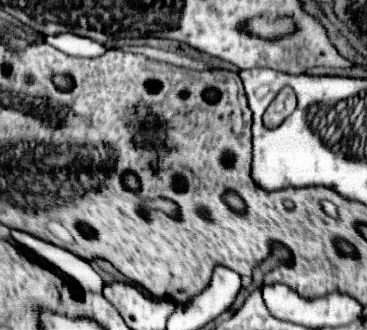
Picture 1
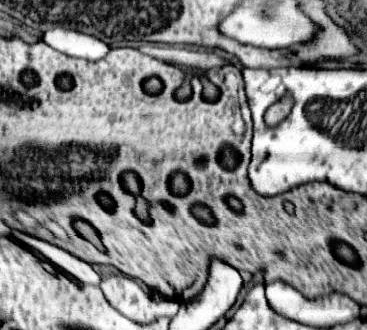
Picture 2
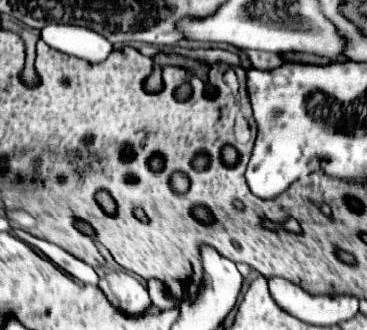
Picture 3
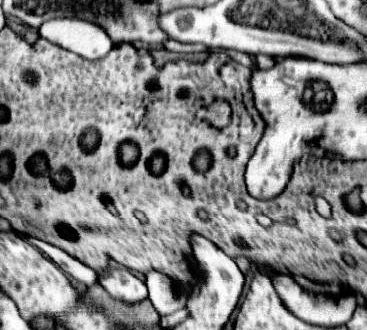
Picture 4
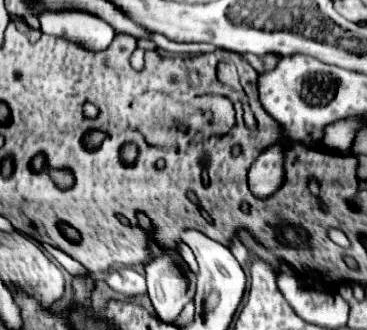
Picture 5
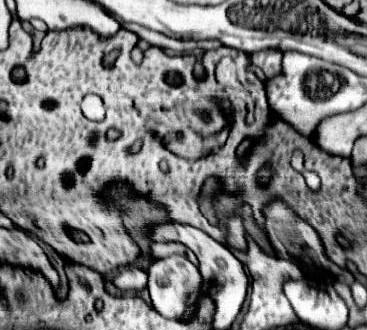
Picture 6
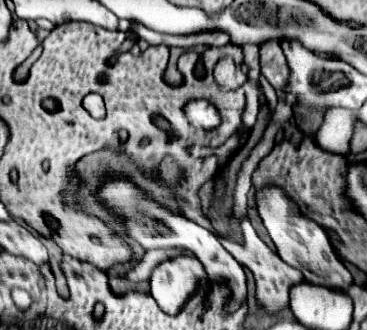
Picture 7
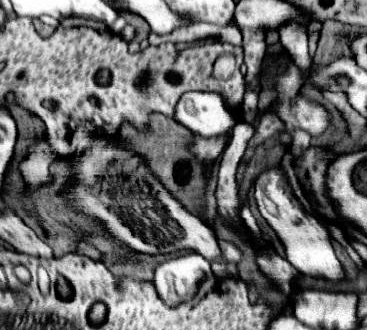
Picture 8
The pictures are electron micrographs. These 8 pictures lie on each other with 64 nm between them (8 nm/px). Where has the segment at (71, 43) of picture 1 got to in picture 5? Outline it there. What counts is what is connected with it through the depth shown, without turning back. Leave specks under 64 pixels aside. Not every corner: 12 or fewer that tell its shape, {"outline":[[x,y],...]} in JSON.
{"outline":[[42,10],[42,30],[104,50],[114,28],[84,10]]}

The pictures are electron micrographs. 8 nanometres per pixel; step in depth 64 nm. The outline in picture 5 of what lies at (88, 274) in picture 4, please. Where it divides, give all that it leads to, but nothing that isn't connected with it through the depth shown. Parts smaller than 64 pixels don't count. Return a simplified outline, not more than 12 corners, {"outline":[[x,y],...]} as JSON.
{"outline":[[54,246],[44,248],[72,274],[86,276],[88,270]]}

